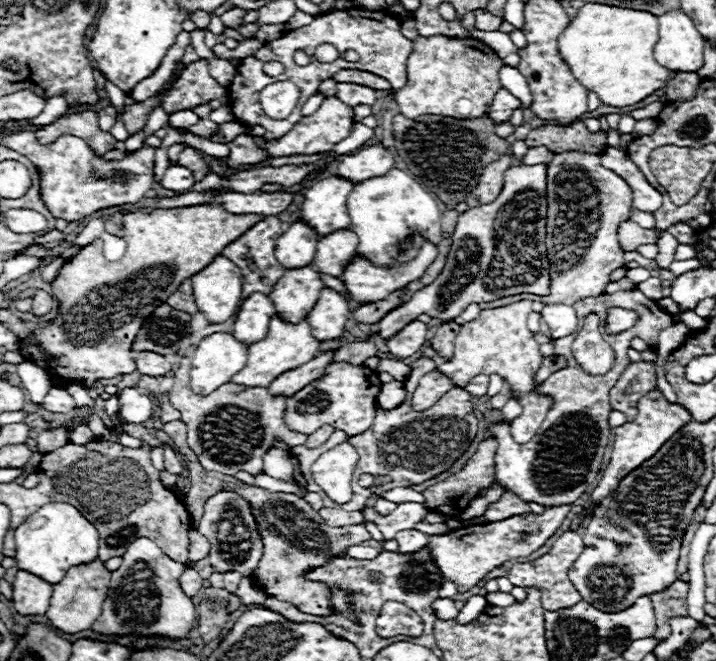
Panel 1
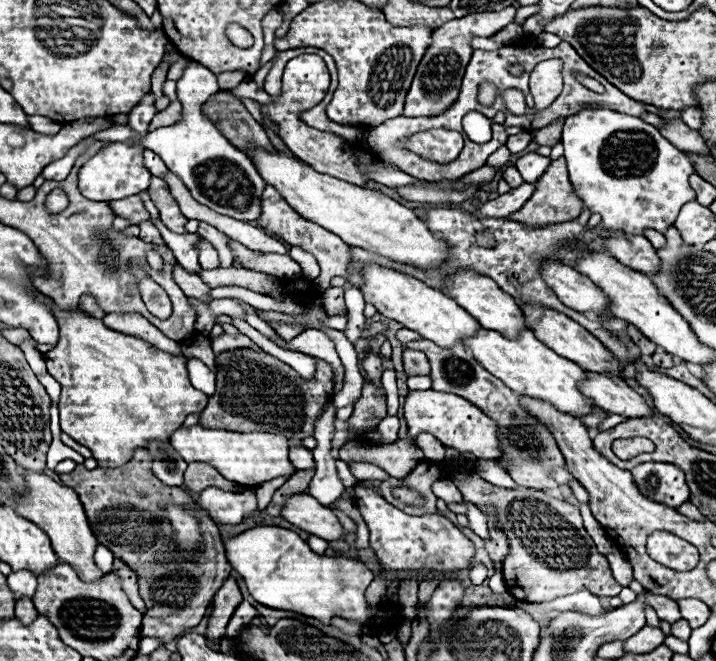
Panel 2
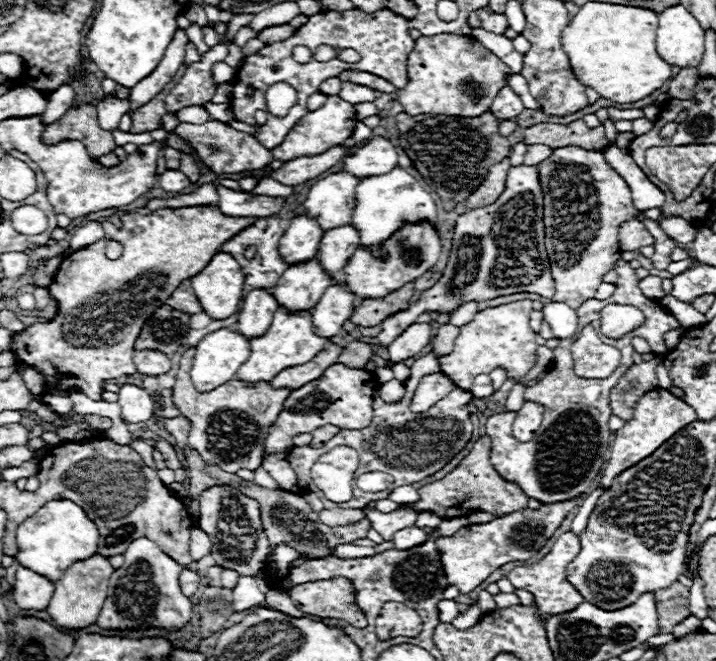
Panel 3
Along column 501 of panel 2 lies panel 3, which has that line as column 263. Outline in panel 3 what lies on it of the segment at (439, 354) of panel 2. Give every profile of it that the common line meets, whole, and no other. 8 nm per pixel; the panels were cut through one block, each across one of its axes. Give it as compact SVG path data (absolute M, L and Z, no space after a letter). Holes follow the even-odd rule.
M194 346L182 354L176 384L172 388L172 402L192 422L188 446L198 450L206 462L218 464L226 472L236 472L238 468L256 470L262 464L262 446L266 430L278 418L284 400L292 390L272 390L270 382L240 382L232 378L216 390L198 392L190 380L194 356Z

